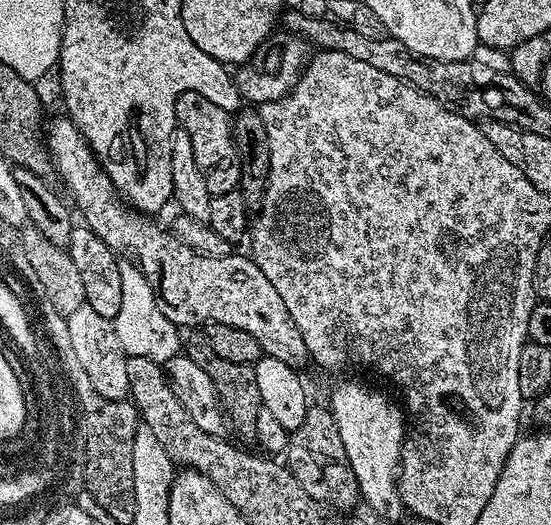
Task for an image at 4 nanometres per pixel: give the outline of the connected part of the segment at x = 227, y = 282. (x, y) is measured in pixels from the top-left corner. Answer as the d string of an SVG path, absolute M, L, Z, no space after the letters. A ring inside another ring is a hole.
M61 116L46 126L46 141L48 150L52 153L52 164L55 173L60 174L62 181L68 185L68 190L76 200L77 206L84 213L83 223L87 225L97 236L101 238L108 246L116 252L125 250L127 257L132 262L138 264L139 270L144 274L146 280L155 287L155 292L159 297L159 303L162 313L165 314L168 321L172 322L177 328L192 326L195 322L218 324L230 324L242 332L250 332L254 340L258 340L261 351L267 357L274 360L282 360L282 364L290 364L299 367L300 362L308 362L310 355L306 348L306 340L302 340L302 332L298 332L298 324L286 312L286 304L282 304L282 296L262 276L262 268L252 261L251 257L235 252L229 252L222 256L206 256L194 252L171 229L163 230L160 226L155 226L155 221L145 220L137 216L117 195L112 188L110 176L100 167L100 162L96 159L96 154L88 146L88 141L78 132L78 128L72 123L71 118Z

